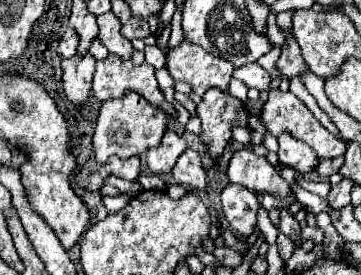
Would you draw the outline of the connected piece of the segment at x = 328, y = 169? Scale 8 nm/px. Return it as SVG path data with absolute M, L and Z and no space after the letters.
M343 156L333 158L333 160L323 160L323 158L319 158L319 160L317 160L317 174L319 174L321 178L329 178L333 172L339 172L341 164L343 164Z

